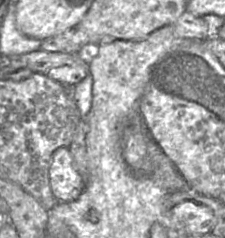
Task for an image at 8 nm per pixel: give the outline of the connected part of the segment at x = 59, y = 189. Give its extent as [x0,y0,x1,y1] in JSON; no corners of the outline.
[48,147,84,202]

